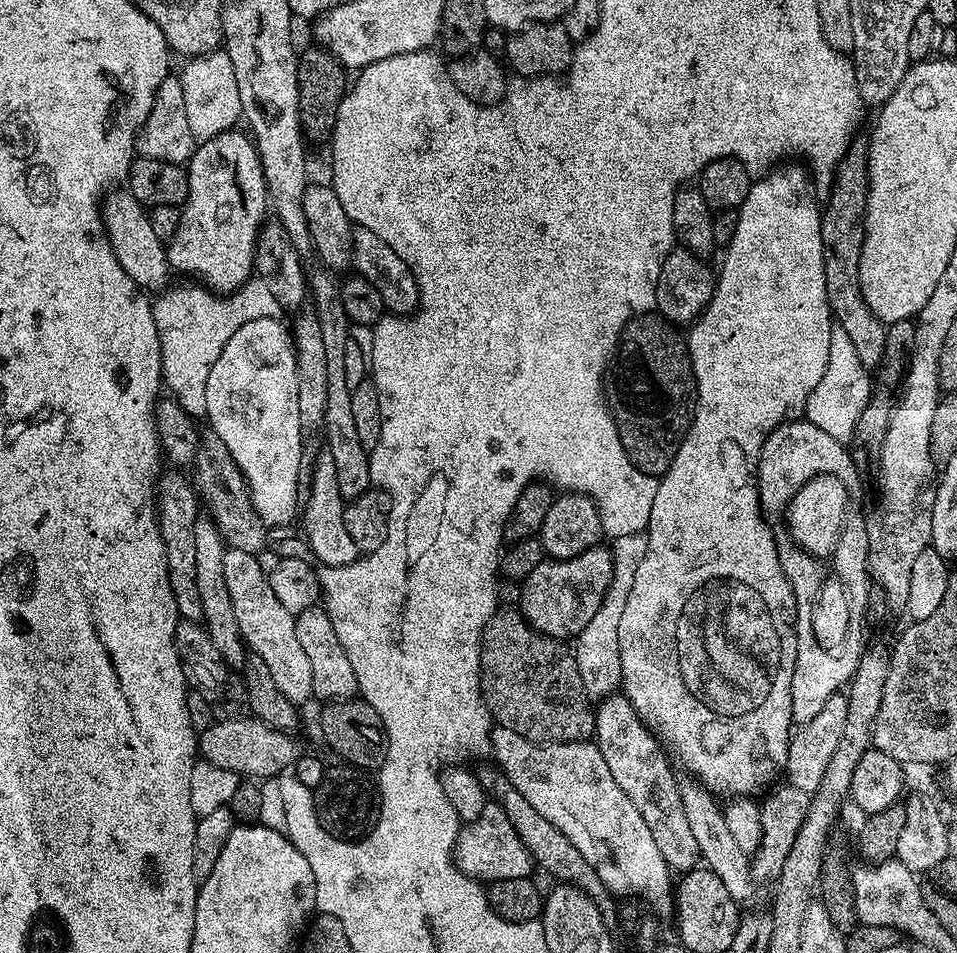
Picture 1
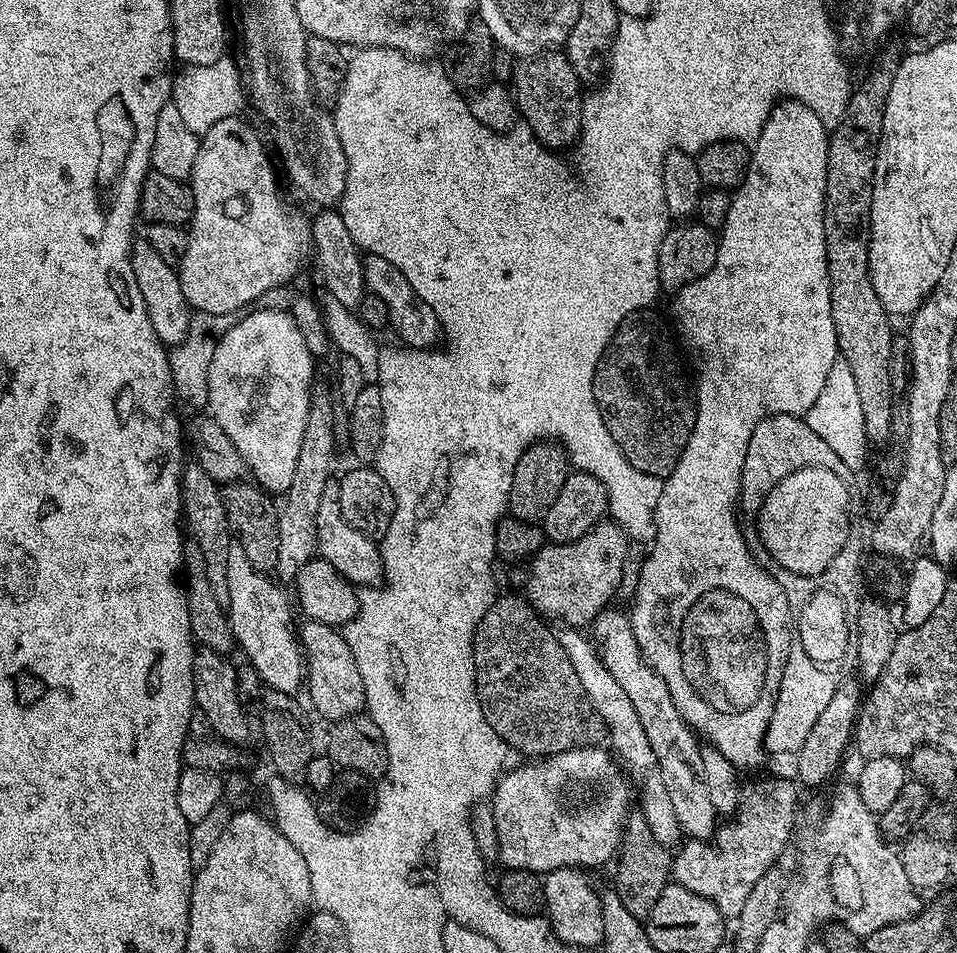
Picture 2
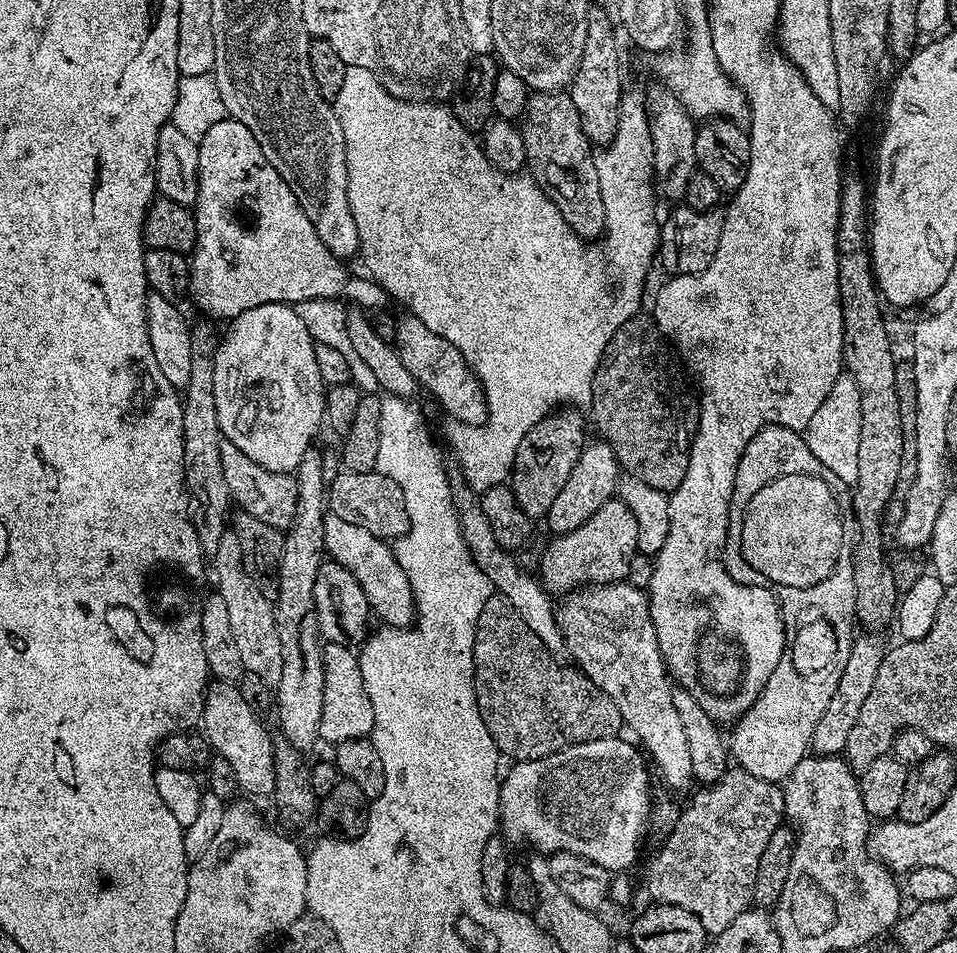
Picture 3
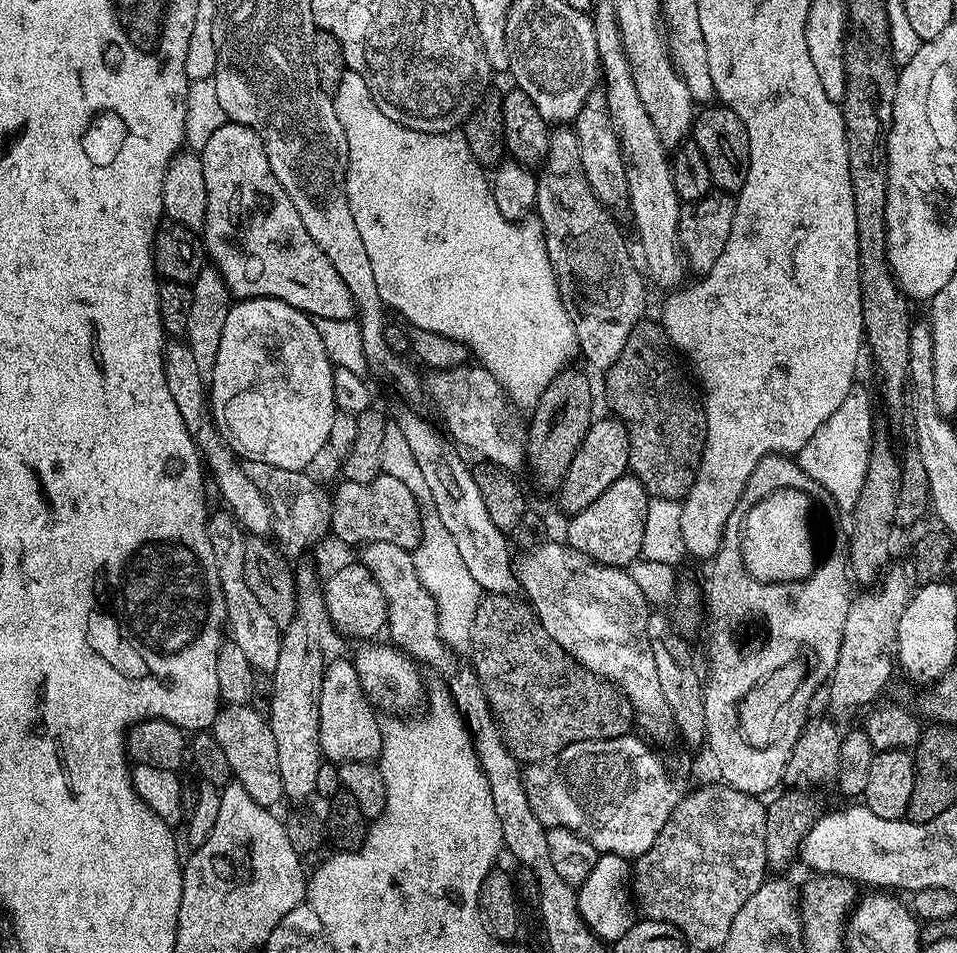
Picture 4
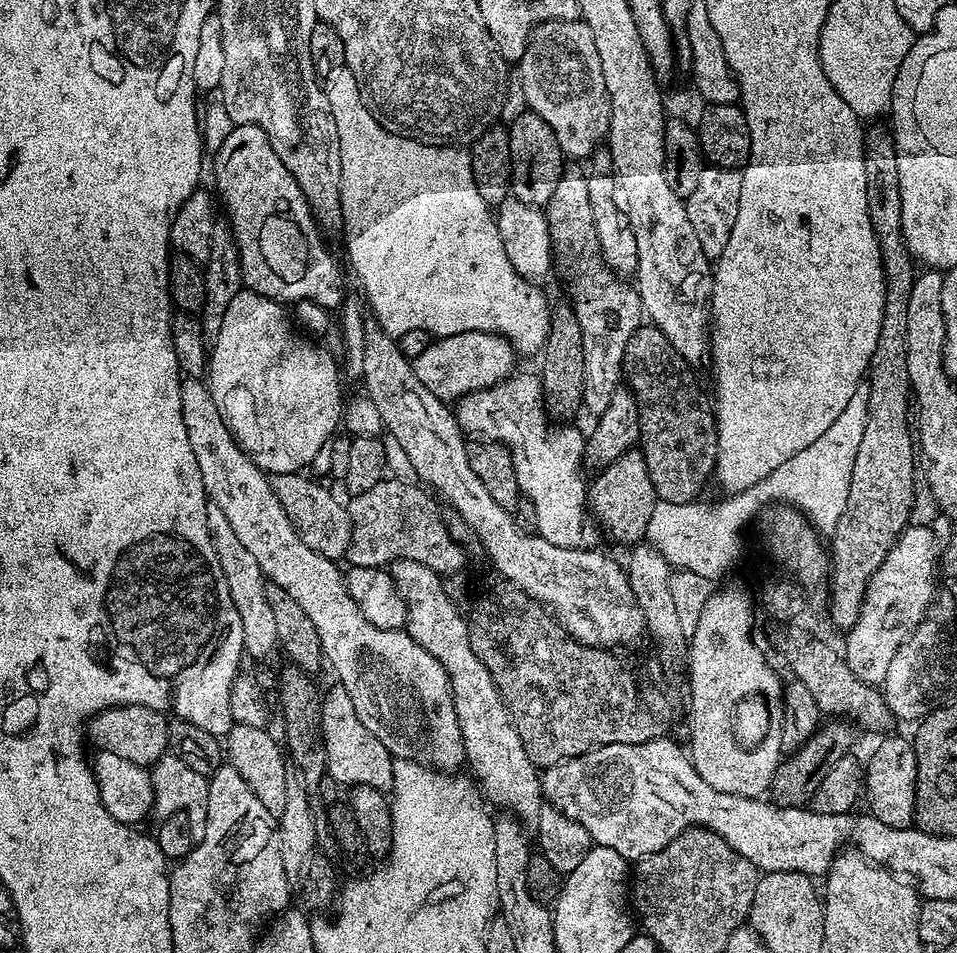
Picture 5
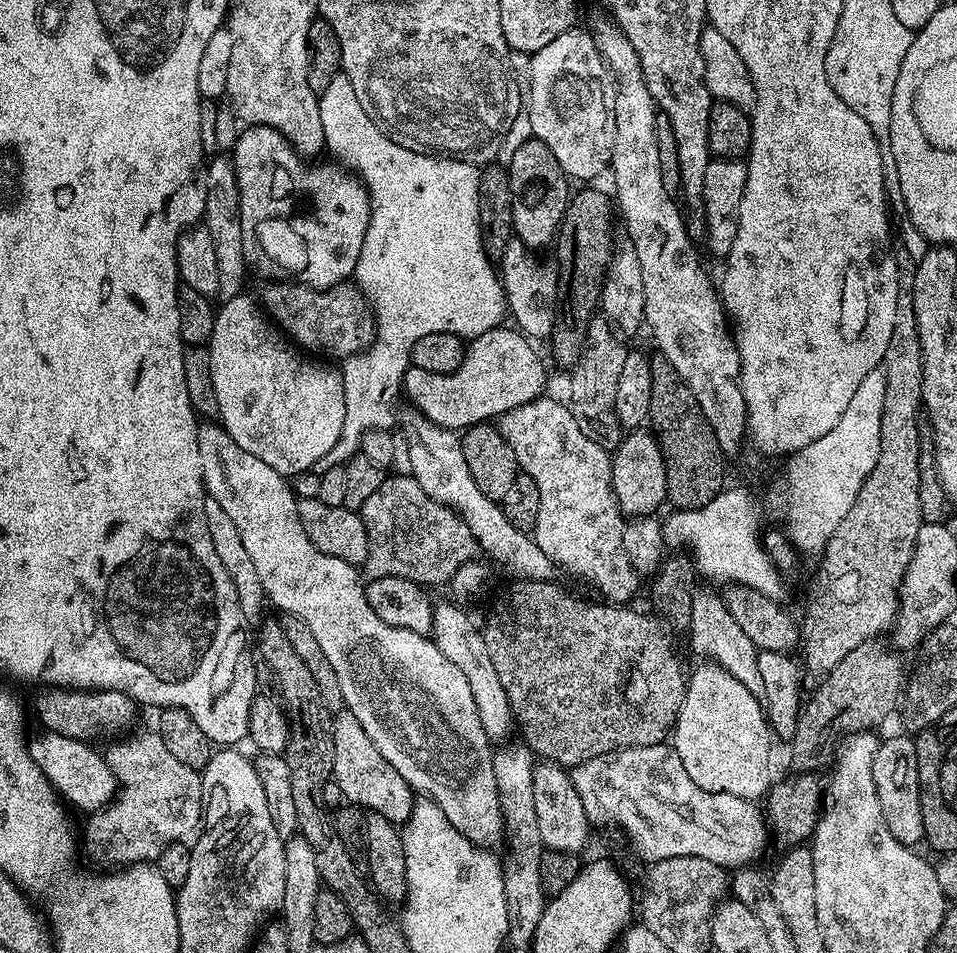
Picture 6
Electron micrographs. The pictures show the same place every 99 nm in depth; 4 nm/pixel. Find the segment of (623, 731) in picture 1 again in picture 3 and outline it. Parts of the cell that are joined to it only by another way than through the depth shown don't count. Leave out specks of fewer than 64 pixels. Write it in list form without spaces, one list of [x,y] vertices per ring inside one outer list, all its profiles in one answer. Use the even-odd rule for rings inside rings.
[[[472,502],[465,508],[461,507],[458,515],[460,529],[466,538],[466,546],[472,551],[474,562],[480,567],[482,574],[486,574],[486,578],[490,578],[493,589],[499,595],[510,598],[510,606],[514,606],[514,610],[520,615],[522,622],[526,622],[526,626],[530,626],[530,630],[534,630],[534,634],[538,634],[542,646],[546,646],[546,650],[550,650],[550,654],[556,660],[563,661],[569,653],[568,647],[564,645],[562,630],[556,621],[553,597],[545,592],[543,584],[533,573],[531,576],[530,573],[523,572],[512,561],[513,553],[507,552],[505,548],[500,548],[498,542],[494,542],[494,534],[490,531],[490,522],[486,522],[486,514],[480,508],[479,503]]]

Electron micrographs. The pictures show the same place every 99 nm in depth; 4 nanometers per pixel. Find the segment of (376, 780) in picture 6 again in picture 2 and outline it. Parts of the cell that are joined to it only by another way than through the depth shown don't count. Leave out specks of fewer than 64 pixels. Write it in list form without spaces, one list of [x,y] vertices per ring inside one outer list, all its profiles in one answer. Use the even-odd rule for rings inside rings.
[[[308,620],[299,625],[298,638],[302,643],[302,651],[306,661],[306,692],[312,699],[312,708],[327,722],[345,720],[348,716],[355,716],[365,711],[364,687],[362,686],[362,673],[354,663],[354,654],[350,654],[350,646],[346,642],[343,631],[339,627],[323,624],[317,620]]]

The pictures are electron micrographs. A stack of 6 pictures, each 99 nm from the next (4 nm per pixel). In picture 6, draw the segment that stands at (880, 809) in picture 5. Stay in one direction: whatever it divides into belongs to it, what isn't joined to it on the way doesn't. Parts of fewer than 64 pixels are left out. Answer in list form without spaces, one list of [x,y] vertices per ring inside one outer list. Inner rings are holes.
[[[911,735],[881,739],[878,750],[872,755],[872,773],[874,790],[878,790],[878,806],[882,806],[882,822],[886,822],[886,830],[890,830],[890,834],[903,844],[916,846],[916,843],[921,843],[924,840],[924,827],[915,739]]]

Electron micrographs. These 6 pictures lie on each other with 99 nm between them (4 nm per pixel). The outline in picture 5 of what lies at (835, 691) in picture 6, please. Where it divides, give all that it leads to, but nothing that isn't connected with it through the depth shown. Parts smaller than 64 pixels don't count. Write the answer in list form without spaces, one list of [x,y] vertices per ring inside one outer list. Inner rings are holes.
[[[832,718],[821,723],[816,733],[805,744],[785,755],[776,767],[770,789],[771,803],[777,806],[811,805],[827,772],[843,755],[853,751],[852,732],[854,733],[853,725],[840,718]]]

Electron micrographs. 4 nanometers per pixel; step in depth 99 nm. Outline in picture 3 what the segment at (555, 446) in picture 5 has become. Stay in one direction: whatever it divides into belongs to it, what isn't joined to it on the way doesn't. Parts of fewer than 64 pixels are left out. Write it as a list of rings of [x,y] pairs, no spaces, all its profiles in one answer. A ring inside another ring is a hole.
[[[411,314],[401,315],[396,322],[396,338],[394,347],[402,358],[402,366],[410,370],[421,389],[426,388],[453,417],[453,421],[462,424],[480,426],[487,421],[488,407],[484,401],[484,391],[471,366],[462,358],[458,346],[446,342],[426,322],[422,322]]]

